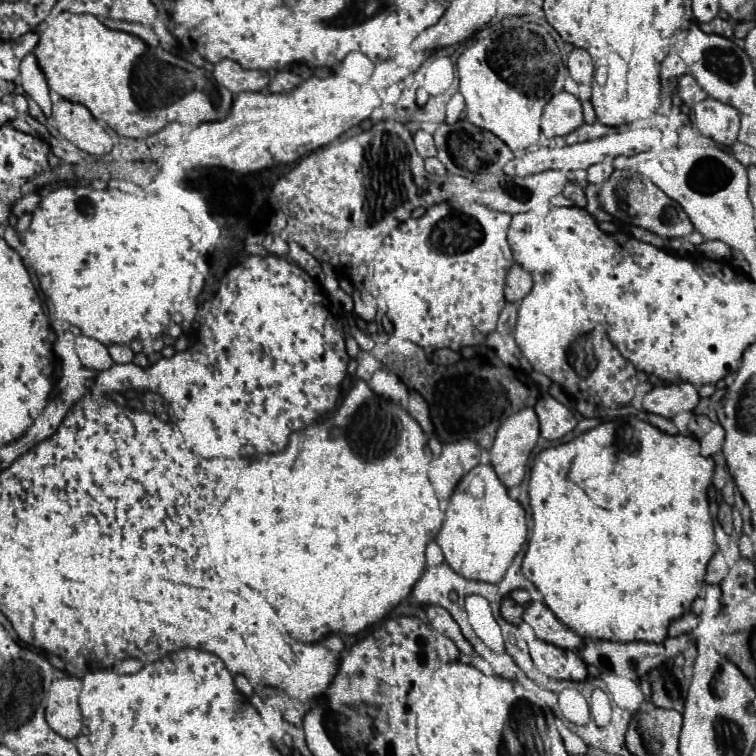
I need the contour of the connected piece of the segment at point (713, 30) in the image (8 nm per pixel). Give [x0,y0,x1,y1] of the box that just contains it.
[700,18,734,38]

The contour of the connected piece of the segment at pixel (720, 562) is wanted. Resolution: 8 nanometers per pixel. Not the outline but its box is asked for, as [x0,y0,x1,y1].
[706,550,728,584]

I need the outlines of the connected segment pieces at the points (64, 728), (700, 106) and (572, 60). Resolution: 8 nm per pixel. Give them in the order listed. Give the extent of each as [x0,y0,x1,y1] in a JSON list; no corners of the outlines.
[[46,676,82,740],[692,98,740,146],[568,48,594,84]]

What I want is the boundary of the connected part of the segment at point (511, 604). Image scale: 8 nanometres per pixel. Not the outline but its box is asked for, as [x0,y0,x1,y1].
[500,596,522,626]

